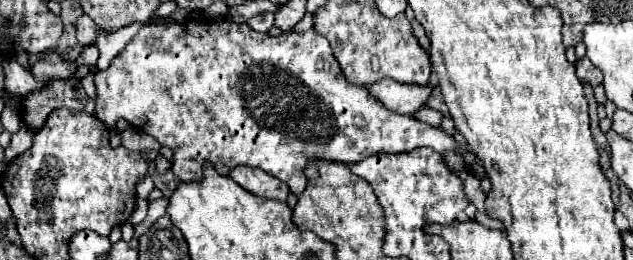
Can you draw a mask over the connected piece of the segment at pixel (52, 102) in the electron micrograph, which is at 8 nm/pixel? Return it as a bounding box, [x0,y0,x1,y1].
[24,80,86,130]

